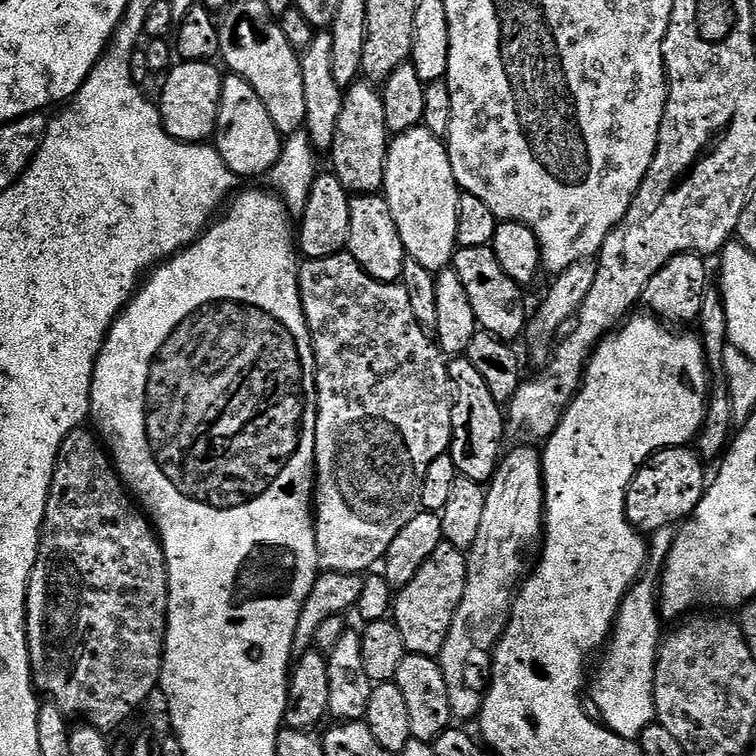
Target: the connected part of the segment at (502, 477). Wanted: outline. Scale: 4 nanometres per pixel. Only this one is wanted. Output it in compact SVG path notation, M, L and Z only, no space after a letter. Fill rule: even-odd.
M516 448L513 452L505 451L500 457L499 464L496 465L496 472L491 480L486 484L486 506L482 506L482 522L478 525L478 538L474 538L474 546L467 549L466 555L468 565L466 566L466 590L462 590L462 602L458 602L458 610L454 614L454 622L450 622L450 630L446 634L446 642L442 646L438 657L442 678L444 679L444 692L448 695L448 711L452 713L457 721L472 720L475 721L480 714L480 707L484 704L486 695L486 677L490 672L490 657L493 655L497 640L504 632L504 625L508 623L508 617L512 610L512 601L518 585L521 583L520 576L520 555L524 552L524 539L541 531L542 517L544 515L544 472L542 469L542 456L539 451L532 448Z

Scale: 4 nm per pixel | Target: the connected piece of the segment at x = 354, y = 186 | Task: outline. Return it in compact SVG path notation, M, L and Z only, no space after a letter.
M357 82L350 85L343 93L337 132L334 134L333 146L330 151L330 157L332 157L330 172L338 178L338 182L349 194L371 196L379 193L384 187L384 171L386 170L389 143L390 133L386 126L386 110L382 106L381 93L368 82Z

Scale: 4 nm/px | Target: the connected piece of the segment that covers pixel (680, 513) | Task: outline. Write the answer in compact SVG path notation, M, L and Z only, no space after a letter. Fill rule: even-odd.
M691 447L663 448L656 452L636 471L636 476L630 482L626 494L624 513L633 528L641 534L651 534L668 525L679 525L692 515L692 511L698 506L698 502L704 497L706 476L704 480L705 461Z

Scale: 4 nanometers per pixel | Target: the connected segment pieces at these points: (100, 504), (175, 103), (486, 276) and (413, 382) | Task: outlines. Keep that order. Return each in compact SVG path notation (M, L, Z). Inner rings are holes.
M84 426L74 429L62 442L56 459L52 485L48 491L48 505L44 515L38 558L34 562L34 570L28 583L28 617L24 621L28 627L28 653L35 691L45 692L48 695L45 697L50 698L51 703L59 706L69 717L84 716L80 718L93 728L105 734L112 734L123 720L128 720L135 714L139 704L147 702L148 695L152 691L157 691L160 682L160 667L164 661L164 635L168 629L168 564L164 560L164 549L160 547L160 541L149 517L137 507L133 497L126 491L97 433L92 430L87 432L86 429Z
M185 60L177 64L168 68L163 77L164 89L160 92L160 100L158 99L160 117L164 129L175 140L182 140L186 144L199 144L207 141L216 130L220 95L224 85L222 72L219 67L215 68L215 63L206 60Z
M457 247L450 267L462 278L462 286L466 286L466 298L470 298L470 306L474 309L477 325L490 335L505 342L516 342L523 337L526 327L526 312L524 316L524 296L521 285L502 270L496 252L492 247L473 248Z
M343 250L343 251L341 251L341 252L339 252L339 253L337 253L337 255L336 255L336 256L332 256L332 257L326 257L326 258L318 258L318 259L317 259L317 260L310 260L310 259L305 259L305 260L304 260L304 261L303 261L303 263L301 263L301 264L300 264L300 265L299 265L299 268L298 268L298 271L299 271L299 274L300 274L300 297L301 297L301 298L302 298L302 310L303 310L303 311L304 311L304 313L305 313L305 314L306 314L306 322L307 322L307 323L308 323L308 329L309 329L309 330L310 330L310 338L311 338L311 339L312 339L312 353L313 353L313 354L314 354L314 358L315 358L315 359L316 359L316 367L315 367L315 369L314 369L314 403L315 403L315 405L316 405L316 466L315 466L315 469L314 469L314 523L315 523L315 525L316 525L316 549L317 549L317 550L318 550L318 554L319 554L319 555L320 555L320 568L321 568L321 569L324 569L324 570L327 570L327 571L329 571L329 572L354 572L354 573L357 573L357 574L364 574L364 573L367 573L367 572L368 572L368 571L369 571L369 570L372 570L372 569L368 569L368 570L367 570L367 568L372 568L372 567L374 567L374 566L375 566L375 564L376 564L376 567L377 567L377 565L379 565L379 564L380 564L380 563L381 563L381 561L383 561L383 558L384 558L384 555L385 555L385 554L386 554L386 550L390 550L390 542L394 542L394 538L398 538L398 530L402 530L402 526L406 526L406 522L410 522L410 518L411 518L411 517L412 517L412 516L414 516L414 515L416 515L416 513L417 513L417 511L418 511L418 501L419 501L419 499L420 499L420 484L421 484L421 482L423 482L423 481L424 481L424 475L425 475L425 474L426 474L426 470L427 470L427 469L428 469L428 467L429 467L429 466L430 466L430 462L434 462L434 458L438 458L438 457L439 457L439 456L443 456L443 455L445 455L445 453L447 453L447 450L448 450L448 447L449 447L449 446L450 446L450 442L451 442L451 441L452 441L452 406L451 406L451 403L450 403L450 385L449 385L449 383L448 383L448 365L447 365L447 363L446 363L446 360L445 360L445 357L444 357L444 356L443 356L443 355L442 355L442 353L441 353L441 351L440 351L440 349L439 349L439 347L438 347L438 345L437 345L437 343L436 343L436 341L435 341L435 339L433 339L433 337L432 337L432 336L431 336L431 335L429 335L429 333L428 333L428 332L427 332L427 331L426 331L426 330L425 330L425 328L423 328L423 327L422 327L422 326L421 326L421 324L420 324L420 323L418 323L418 322L417 322L417 321L416 321L416 319L415 319L415 318L414 318L414 310L410 310L410 294L406 294L406 290L405 290L405 289L404 289L404 285L403 285L403 283L400 283L400 282L397 282L397 283L395 283L395 284L383 284L383 283L382 283L382 282L378 282L378 281L377 281L377 280L375 280L375 279L374 279L374 278L370 278L370 274L366 274L366 270L362 270L362 266L358 266L358 262L357 262L357 261L356 261L356 259L355 259L355 258L353 258L353 256L349 256L349 255L348 255L348 253L347 253L347 251L344 251L344 250Z

